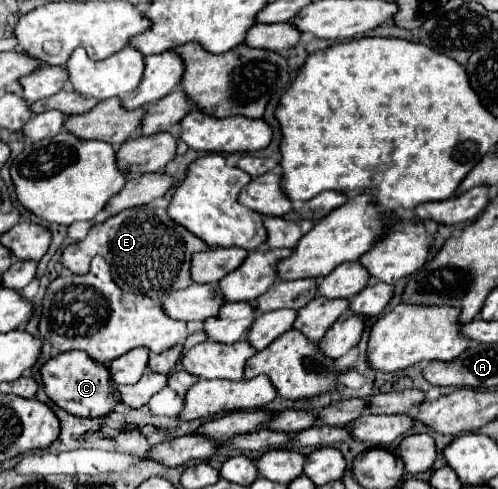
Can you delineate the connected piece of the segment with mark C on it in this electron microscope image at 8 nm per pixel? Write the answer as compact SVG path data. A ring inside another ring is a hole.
M85 352L57 354L49 358L39 372L47 398L75 416L103 416L119 404L119 396L113 392L115 384L111 384L107 364L95 364L95 360L91 360Z

